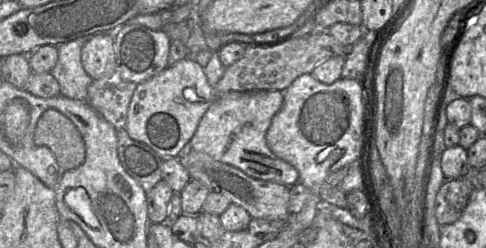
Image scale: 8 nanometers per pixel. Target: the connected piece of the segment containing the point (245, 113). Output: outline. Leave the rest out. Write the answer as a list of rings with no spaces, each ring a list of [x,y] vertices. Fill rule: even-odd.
[[[277,90],[231,91],[216,95],[201,118],[196,132],[189,142],[189,148],[237,167],[250,177],[291,187],[299,181],[297,169],[278,158],[266,142],[266,132],[272,118],[282,107],[283,101],[284,92]]]

